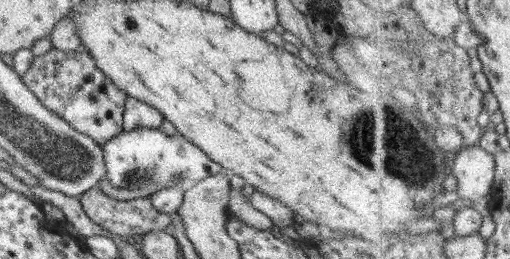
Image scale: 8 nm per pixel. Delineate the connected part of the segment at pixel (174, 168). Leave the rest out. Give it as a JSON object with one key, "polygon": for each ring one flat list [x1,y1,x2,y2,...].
{"polygon":[[134,128,122,130,118,135,101,145,105,177,112,187,118,189,144,189,150,186,164,186,176,177,182,177,178,186,183,192,204,177,223,174,217,163,210,161,196,146,186,141,180,134,165,134,158,128]]}

